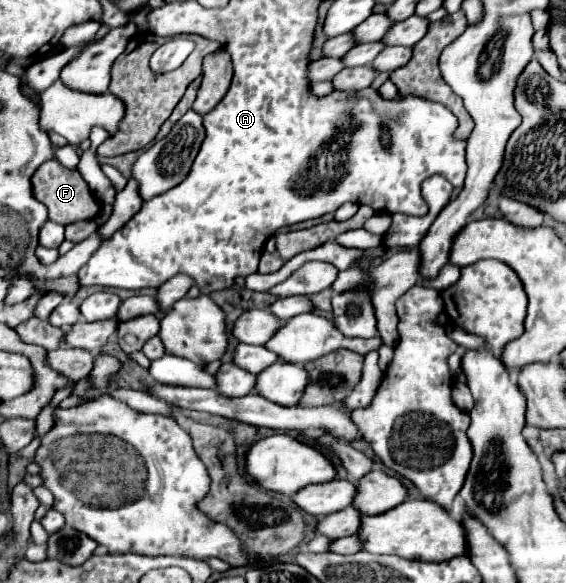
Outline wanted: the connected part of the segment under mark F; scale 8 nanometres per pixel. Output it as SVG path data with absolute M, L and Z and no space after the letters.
M55 158L37 168L37 172L31 178L31 184L33 184L33 196L47 206L49 220L53 220L53 222L67 226L67 224L73 224L79 220L93 220L101 212L101 202L91 194L87 182L81 178L81 174L77 170L67 170Z

